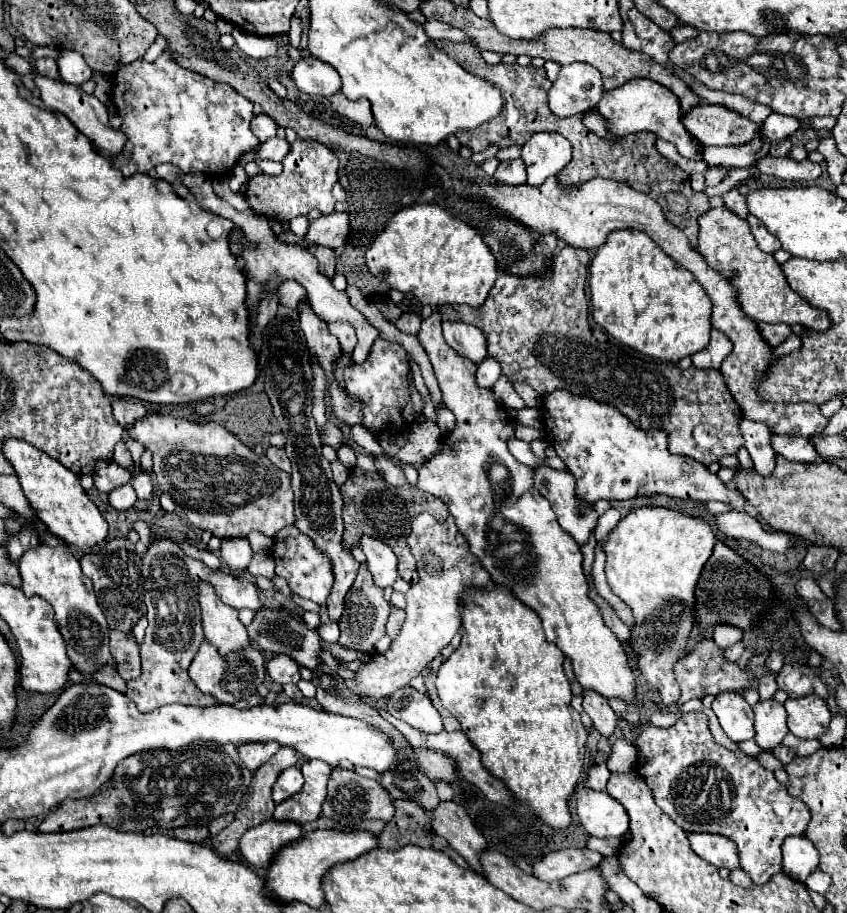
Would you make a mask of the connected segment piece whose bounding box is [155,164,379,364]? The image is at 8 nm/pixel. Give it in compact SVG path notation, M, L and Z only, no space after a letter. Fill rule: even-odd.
M159 164L155 166L155 176L159 176L161 180L169 182L169 184L175 184L177 180L181 180L181 184L185 184L189 188L189 192L203 204L205 210L221 216L221 218L229 218L237 228L243 230L243 234L247 236L247 240L253 244L253 248L247 248L247 254L243 254L243 260L245 260L245 272L247 272L247 290L249 290L249 298L247 298L247 306L253 308L261 298L263 298L263 290L265 286L275 286L279 288L285 280L295 280L299 282L305 290L307 290L307 298L311 300L311 306L313 310L325 318L327 322L335 322L335 320L347 320L355 326L357 330L357 346L353 350L353 362L355 364L361 364L367 360L367 354L371 350L371 344L379 338L379 330L375 326L371 326L367 322L367 318L355 310L349 302L349 296L345 290L337 290L331 280L327 276L323 276L319 272L319 264L315 262L315 256L301 244L287 244L287 242L281 242L279 236L269 228L267 224L267 218L255 214L253 210L247 210L247 212L237 212L233 206L229 206L225 200L217 198L215 192L213 192L213 186L211 186L211 180L205 176L205 174L183 174L179 168L171 166L171 164Z

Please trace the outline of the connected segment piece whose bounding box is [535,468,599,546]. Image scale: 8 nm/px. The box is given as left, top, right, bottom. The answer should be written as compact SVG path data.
M537 468L535 488L551 502L561 528L571 534L579 546L587 544L599 516L593 506L583 506L575 496L575 478L563 470Z

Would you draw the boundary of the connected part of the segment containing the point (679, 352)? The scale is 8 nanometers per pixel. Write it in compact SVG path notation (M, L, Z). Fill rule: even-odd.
M615 230L589 266L593 320L621 344L667 362L703 350L711 332L713 302L689 270L671 260L645 232Z

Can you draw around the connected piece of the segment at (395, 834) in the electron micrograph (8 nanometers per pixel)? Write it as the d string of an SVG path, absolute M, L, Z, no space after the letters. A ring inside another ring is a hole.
M395 800L395 816L379 834L379 846L393 850L407 844L431 848L431 818L409 800Z

